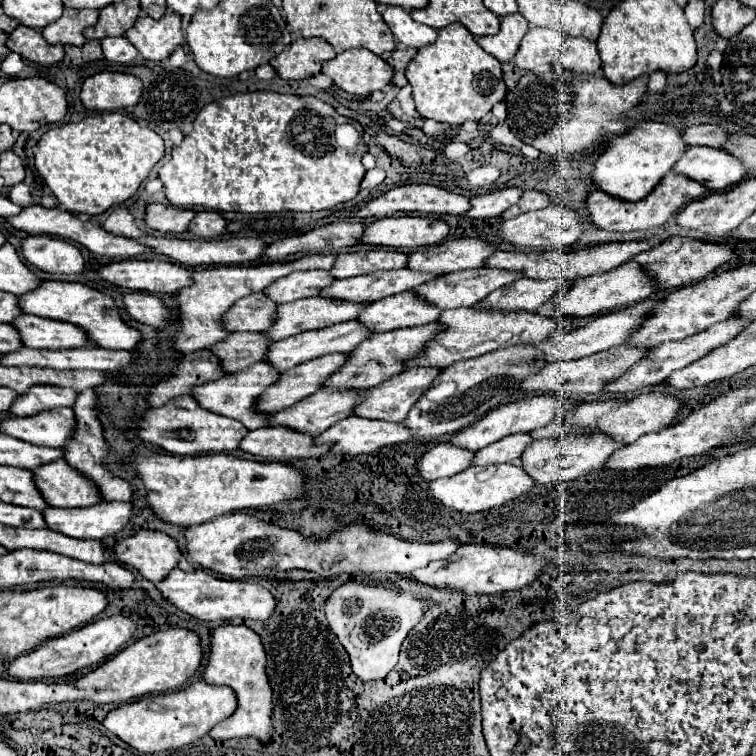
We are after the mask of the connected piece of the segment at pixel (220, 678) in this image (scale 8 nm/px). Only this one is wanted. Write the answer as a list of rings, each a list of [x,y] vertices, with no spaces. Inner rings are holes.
[[[225,624],[225,626],[217,626],[211,632],[211,652],[209,652],[209,662],[203,670],[203,680],[213,686],[233,688],[239,700],[237,712],[231,714],[221,724],[217,724],[215,728],[211,728],[209,736],[213,740],[231,740],[231,738],[245,738],[245,736],[255,736],[265,742],[271,740],[273,692],[267,682],[265,664],[267,658],[265,658],[261,638],[247,626]]]

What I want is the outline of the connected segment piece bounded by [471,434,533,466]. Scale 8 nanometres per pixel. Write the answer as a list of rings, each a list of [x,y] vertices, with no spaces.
[[[515,434],[499,440],[497,444],[489,444],[487,448],[481,448],[475,456],[471,466],[489,466],[489,464],[505,464],[505,462],[517,462],[521,452],[527,448],[527,444],[533,442],[529,434]]]

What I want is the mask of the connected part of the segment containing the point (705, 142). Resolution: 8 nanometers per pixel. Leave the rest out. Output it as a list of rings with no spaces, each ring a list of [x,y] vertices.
[[[699,124],[691,126],[683,132],[683,140],[687,146],[709,146],[709,148],[721,148],[727,140],[727,132],[719,126],[711,124]]]

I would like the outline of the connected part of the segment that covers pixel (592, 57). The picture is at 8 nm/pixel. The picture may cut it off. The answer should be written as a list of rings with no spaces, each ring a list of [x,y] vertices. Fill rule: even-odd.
[[[565,38],[565,46],[561,50],[557,66],[579,74],[599,74],[601,60],[597,44],[587,38]]]

